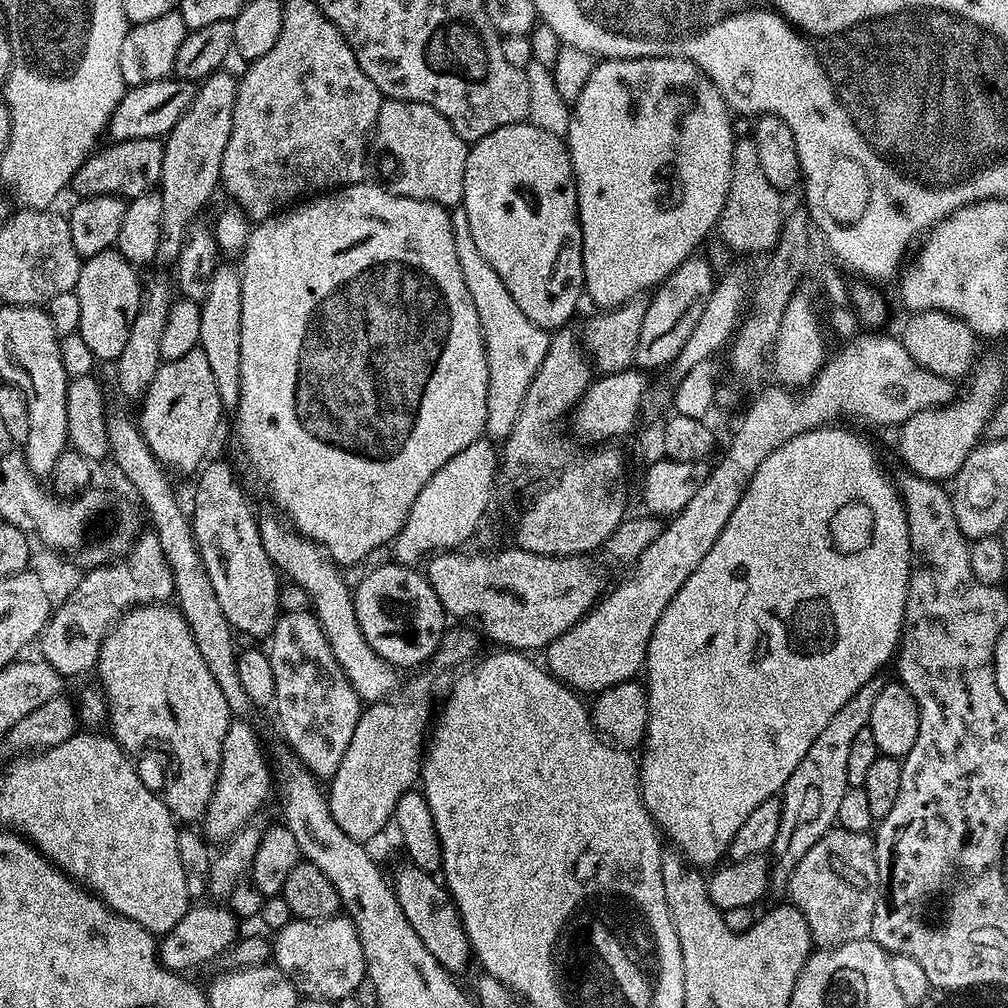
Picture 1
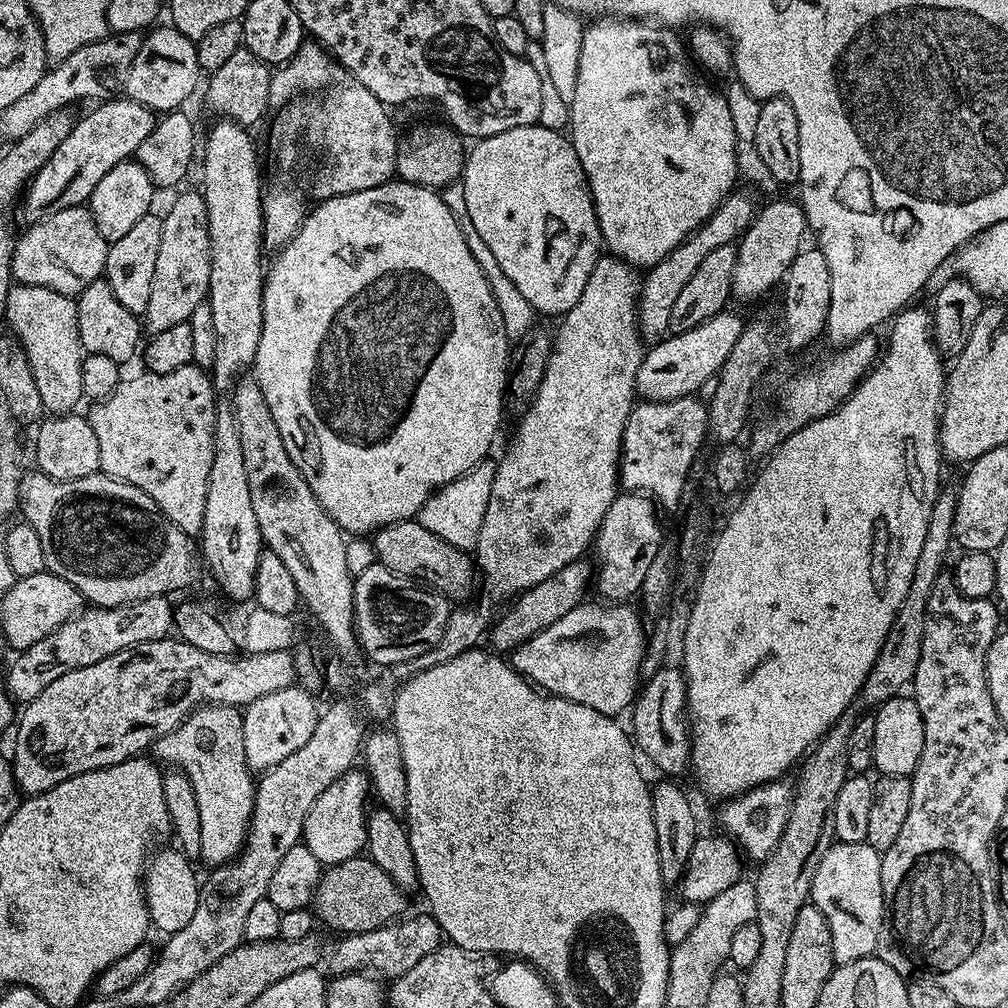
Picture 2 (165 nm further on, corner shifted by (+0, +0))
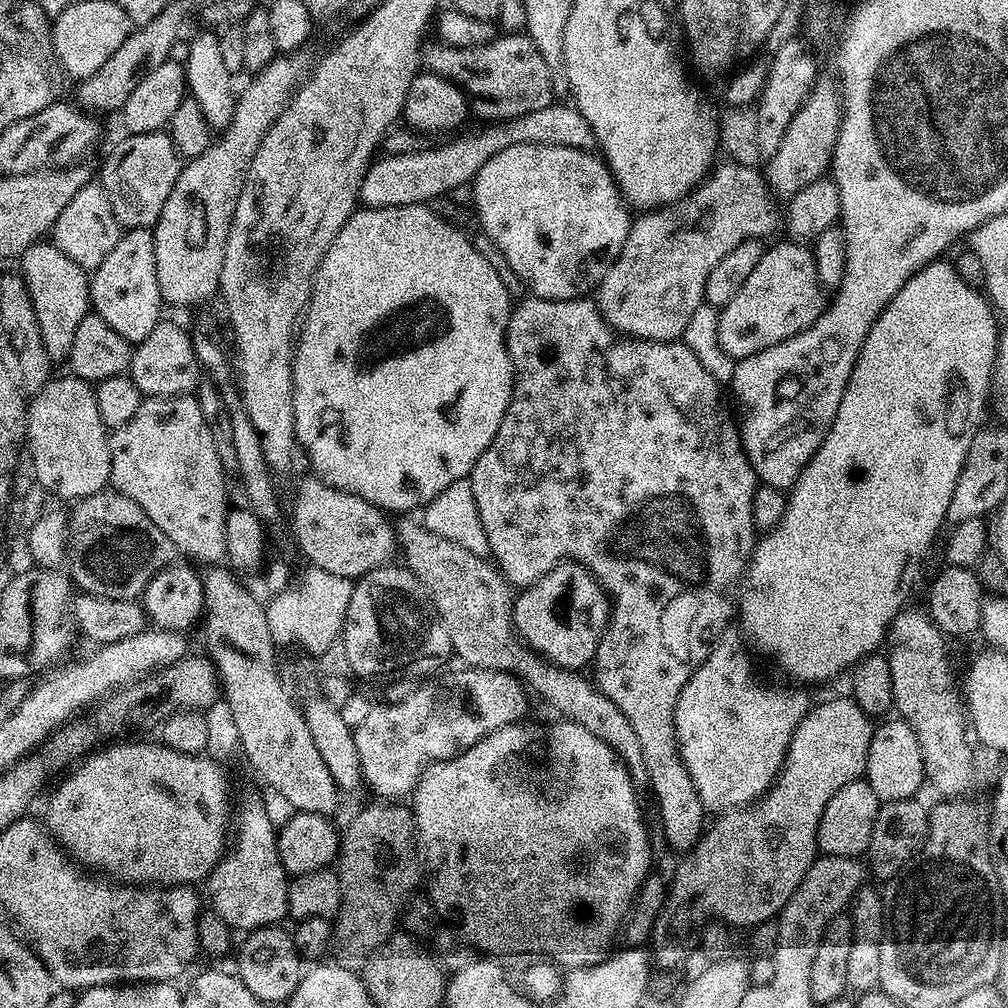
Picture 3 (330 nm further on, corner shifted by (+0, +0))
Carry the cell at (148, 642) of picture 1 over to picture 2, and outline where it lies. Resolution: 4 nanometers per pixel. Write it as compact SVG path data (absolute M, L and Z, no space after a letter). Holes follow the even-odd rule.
M206 704L197 708L183 724L179 724L154 745L154 752L162 759L169 760L169 765L185 772L194 786L194 798L198 798L198 814L202 818L200 860L208 863L208 868L212 870L227 866L240 856L251 826L257 785L254 783L254 773L246 762L246 746L242 738L243 725L244 718L239 707Z

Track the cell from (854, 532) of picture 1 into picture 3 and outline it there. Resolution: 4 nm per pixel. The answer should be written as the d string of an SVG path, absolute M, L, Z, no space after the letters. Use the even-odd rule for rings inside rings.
M943 259L934 260L915 272L882 310L858 354L834 422L787 493L779 524L765 531L761 540L759 537L755 541L751 549L752 557L749 560L747 557L746 567L742 572L744 585L740 588L740 624L744 627L749 642L757 644L766 655L773 656L777 666L782 671L789 672L796 680L832 680L839 672L847 673L855 669L864 657L873 655L879 649L876 647L880 643L885 643L893 618L905 611L907 604L904 603L912 592L912 583L920 572L920 563L923 562L928 547L935 542L940 527L945 527L950 498L954 498L954 486L958 482L966 450L970 450L972 437L978 431L976 408L972 403L976 396L983 394L984 384L980 379L989 375L994 363L998 323L992 317L993 305L979 291L969 287L965 280L958 278L951 263L944 263Z

